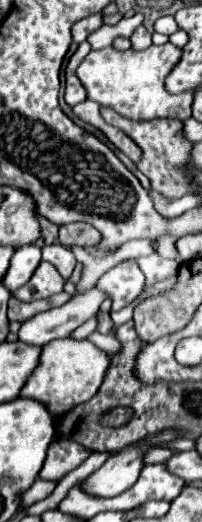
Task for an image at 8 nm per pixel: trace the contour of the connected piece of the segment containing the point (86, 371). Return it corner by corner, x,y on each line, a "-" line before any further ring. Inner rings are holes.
74,338
52,340
50,344
42,346
40,364
34,370
34,374
28,378
20,396
36,398
38,402
46,404
52,414
62,416
70,408
90,400
98,392
110,364
112,364
112,356
108,352
100,350
90,340
74,340

